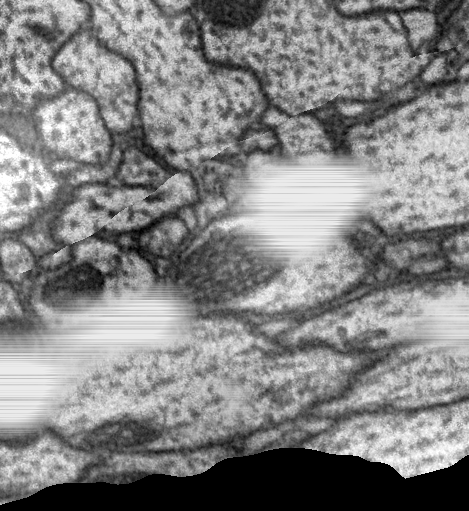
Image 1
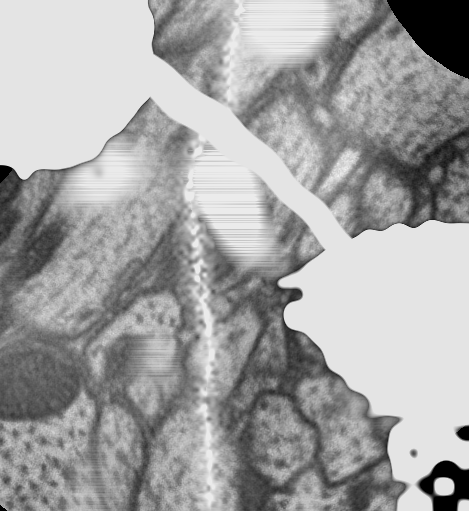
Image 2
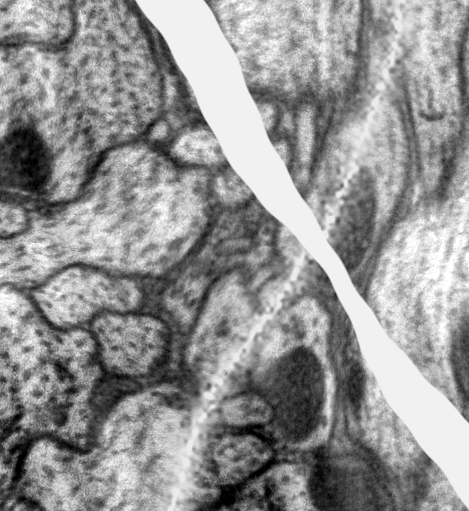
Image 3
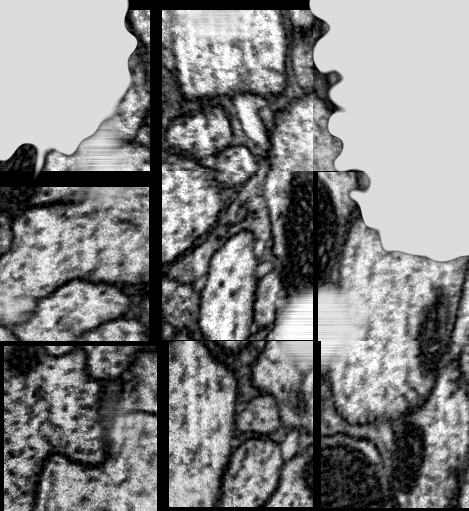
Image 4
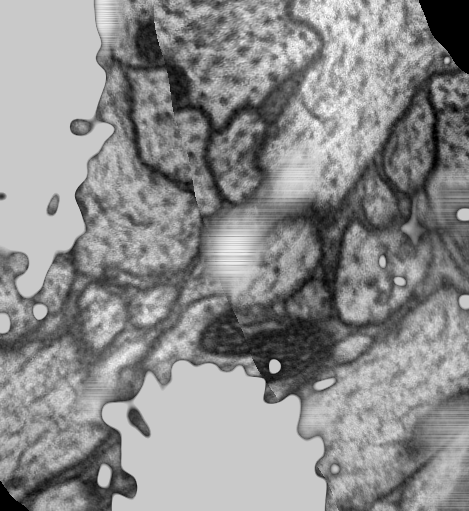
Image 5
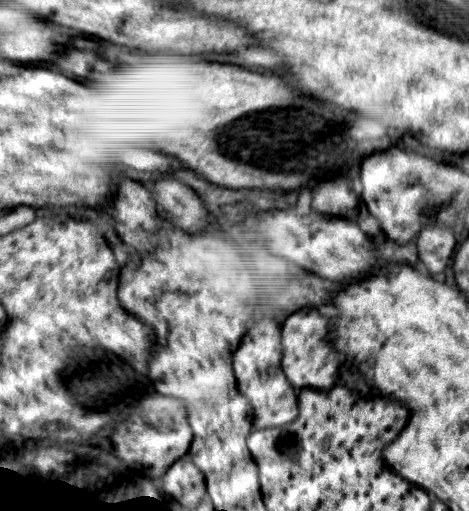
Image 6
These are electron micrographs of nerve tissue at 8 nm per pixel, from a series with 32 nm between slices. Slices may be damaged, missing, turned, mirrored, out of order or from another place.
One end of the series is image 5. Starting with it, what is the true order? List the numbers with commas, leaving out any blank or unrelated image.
5, 4, 6, 2, 1, 3

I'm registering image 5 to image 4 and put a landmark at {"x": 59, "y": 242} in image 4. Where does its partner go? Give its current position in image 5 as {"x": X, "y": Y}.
{"x": 102, "y": 166}

